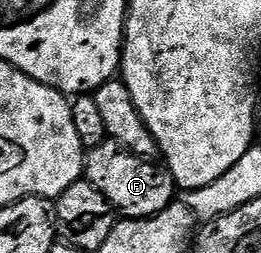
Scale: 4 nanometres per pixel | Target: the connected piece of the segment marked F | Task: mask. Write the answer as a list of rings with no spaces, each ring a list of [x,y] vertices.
[[[111,138],[87,153],[86,178],[94,187],[102,190],[102,194],[106,194],[121,217],[130,220],[145,220],[147,216],[156,216],[170,207],[178,196],[178,185],[167,167],[136,156]]]

